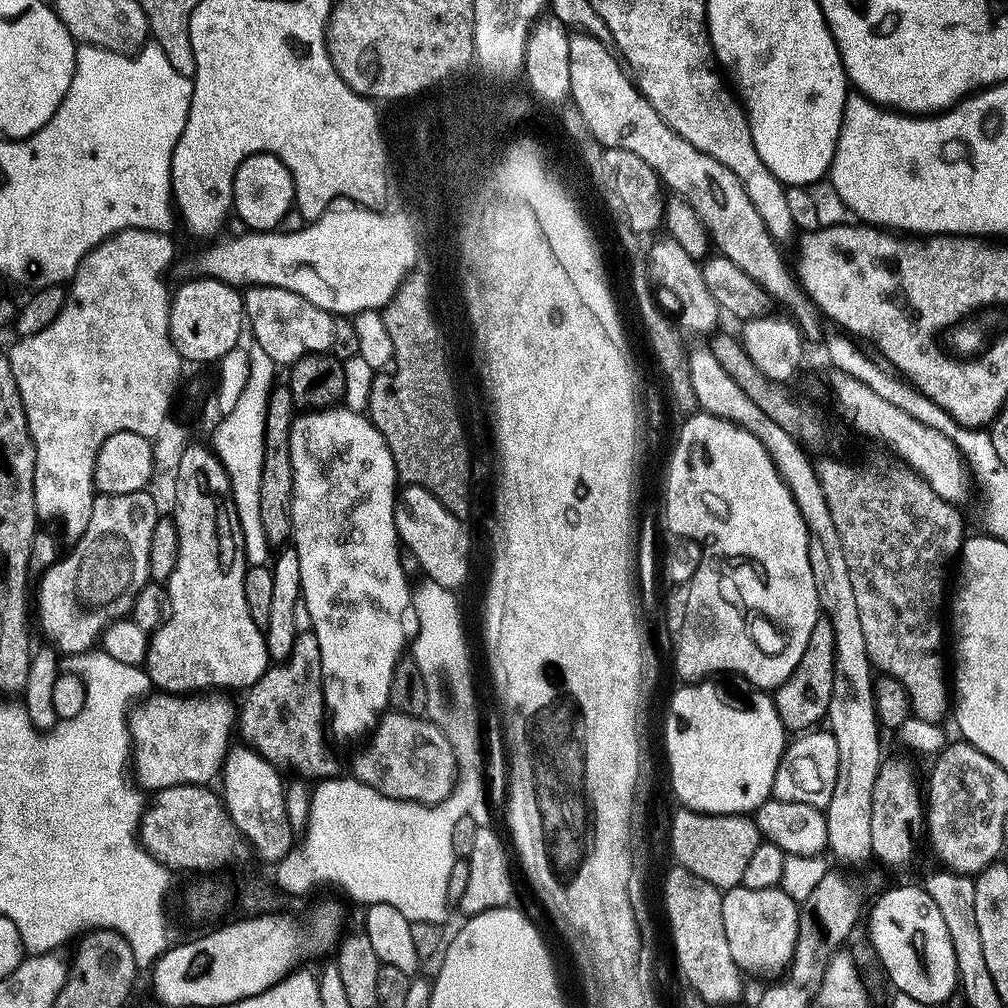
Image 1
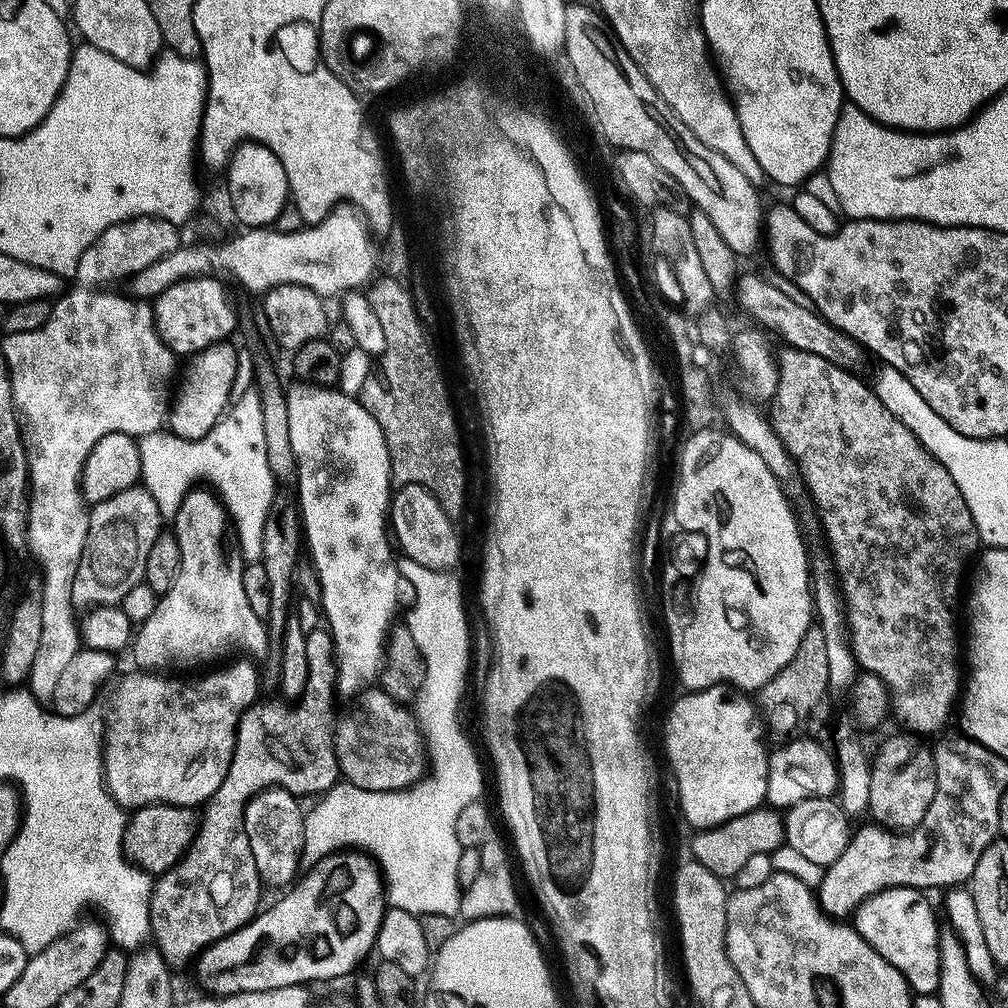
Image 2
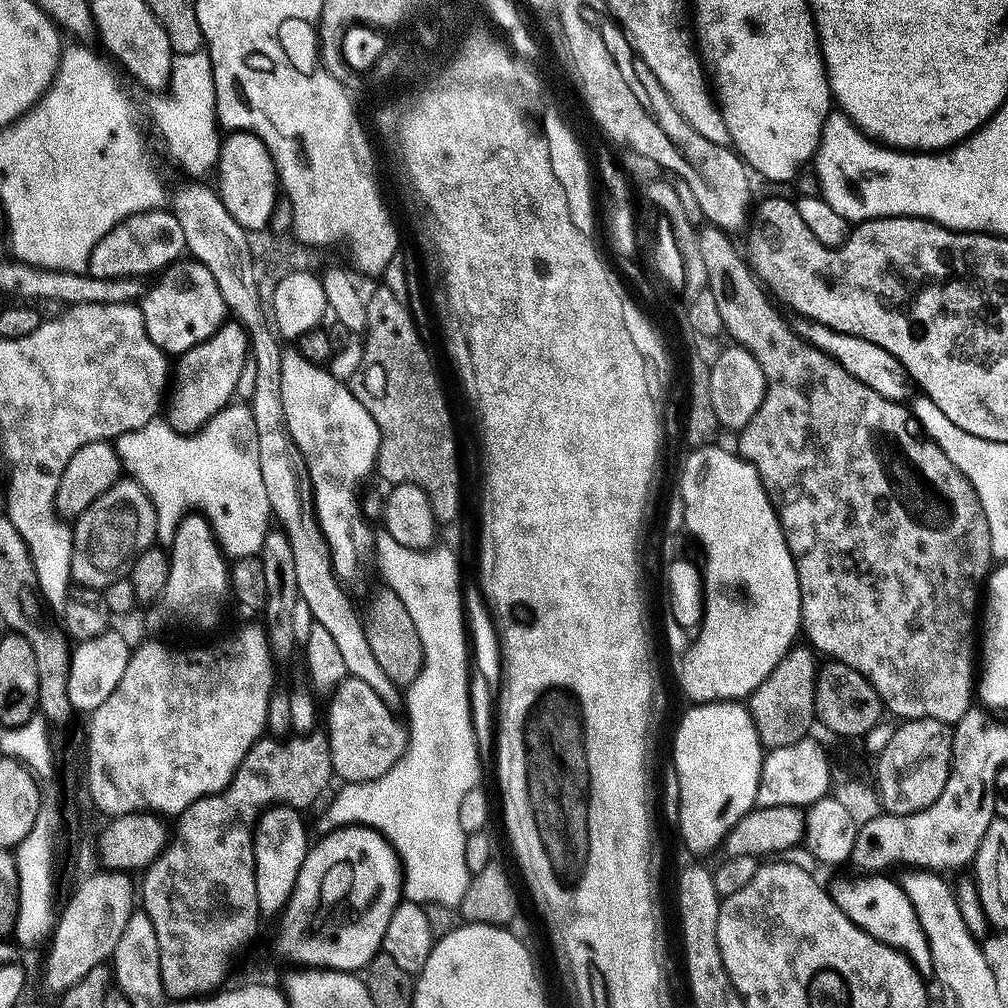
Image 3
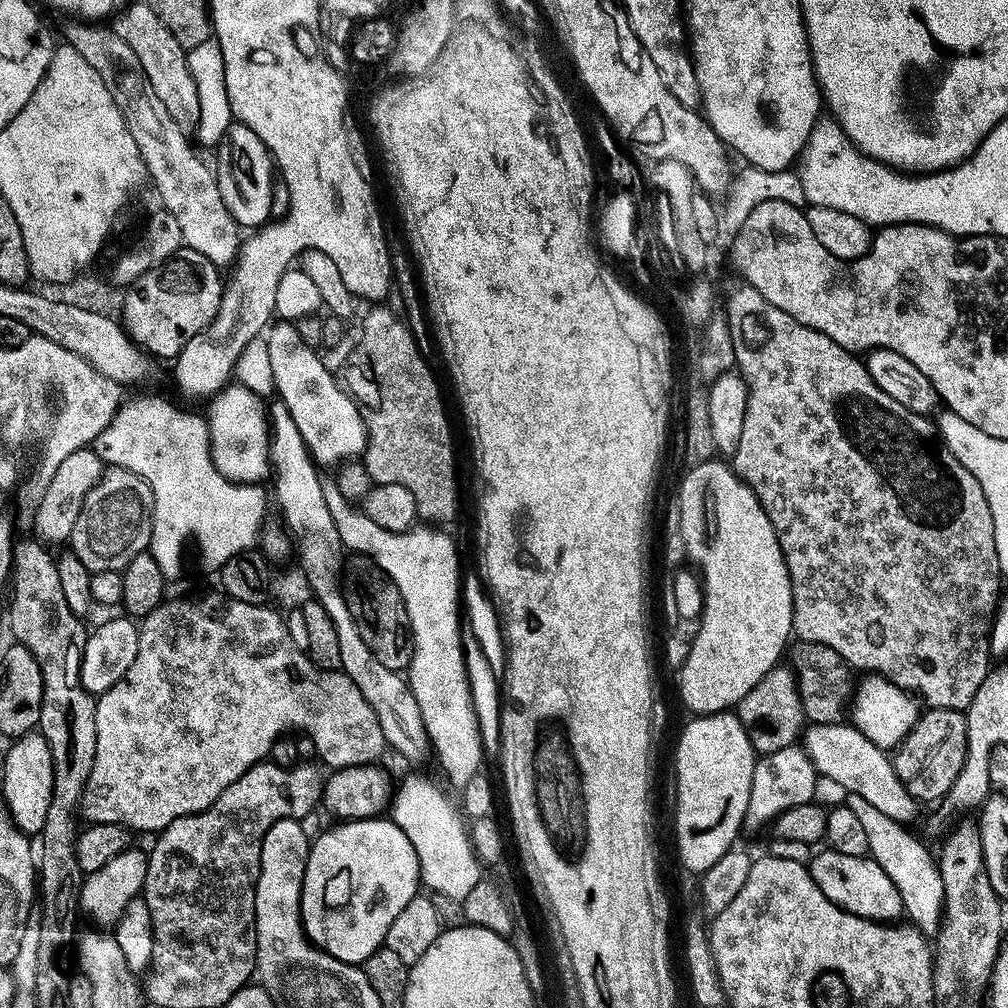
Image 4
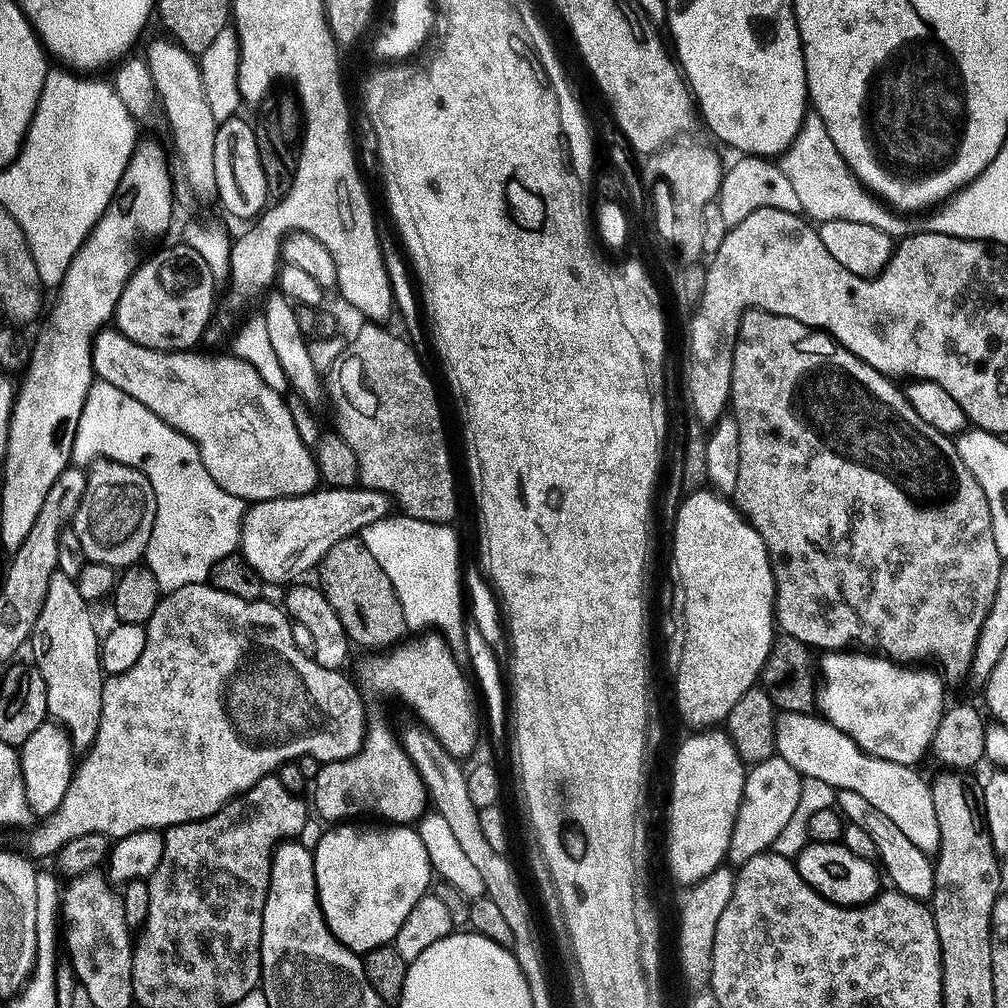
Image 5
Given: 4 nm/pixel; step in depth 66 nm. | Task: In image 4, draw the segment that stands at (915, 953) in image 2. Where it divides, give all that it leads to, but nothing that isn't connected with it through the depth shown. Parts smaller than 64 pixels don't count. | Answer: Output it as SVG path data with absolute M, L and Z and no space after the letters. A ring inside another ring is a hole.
M833 850L813 855L810 861L810 871L818 890L830 898L842 910L854 914L858 918L875 920L877 922L896 922L905 915L904 903L898 894L898 886L890 882L886 870L878 866L871 858L850 858L846 854Z

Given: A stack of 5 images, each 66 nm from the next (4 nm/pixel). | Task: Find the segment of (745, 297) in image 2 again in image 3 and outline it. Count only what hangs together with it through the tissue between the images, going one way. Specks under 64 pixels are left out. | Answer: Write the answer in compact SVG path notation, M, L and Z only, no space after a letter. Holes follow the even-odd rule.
M798 318L793 321L792 325L795 332L804 341L838 362L848 374L858 378L863 385L868 386L875 393L881 394L888 401L904 404L908 402L908 399L910 399L909 401L913 399L914 386L908 379L905 368L884 347L866 342L865 339L854 338L853 335L832 331L829 327L822 326L821 323L814 323L812 320Z

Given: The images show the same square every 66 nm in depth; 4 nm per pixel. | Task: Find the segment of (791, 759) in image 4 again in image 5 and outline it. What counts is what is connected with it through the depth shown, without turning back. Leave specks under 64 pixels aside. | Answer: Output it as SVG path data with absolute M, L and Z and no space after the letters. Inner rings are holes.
M778 754L753 767L744 782L744 801L734 822L734 834L730 838L727 863L733 869L743 868L746 862L772 852L774 842L781 837L786 826L794 819L802 800L805 779Z

